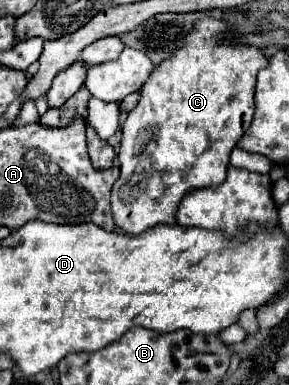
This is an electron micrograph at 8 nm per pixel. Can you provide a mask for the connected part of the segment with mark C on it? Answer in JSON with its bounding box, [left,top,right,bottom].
[111,18,267,236]

